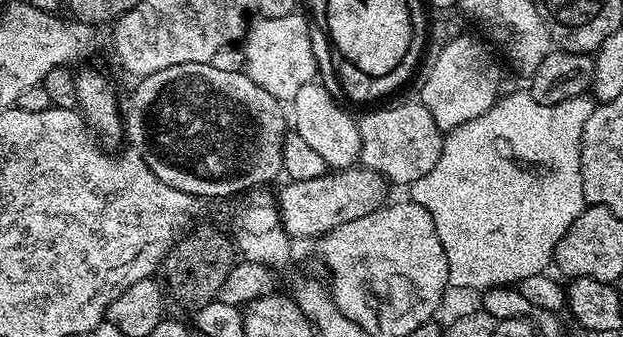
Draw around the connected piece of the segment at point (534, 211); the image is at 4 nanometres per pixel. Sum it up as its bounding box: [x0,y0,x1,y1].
[409,92,596,291]

